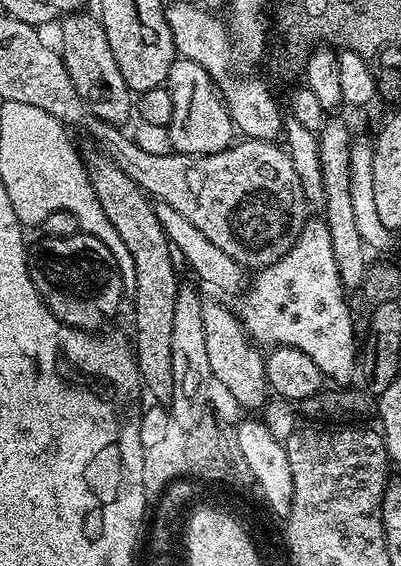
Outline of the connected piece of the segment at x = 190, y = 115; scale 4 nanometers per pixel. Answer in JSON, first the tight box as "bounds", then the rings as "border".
{"bounds":[165,57,233,154],"border":[[[176,57],[175,63],[169,68],[169,76],[166,80],[166,88],[173,100],[173,116],[165,128],[165,134],[171,141],[170,149],[176,154],[216,154],[228,149],[232,145],[233,127],[231,125],[231,113],[227,111],[226,105],[215,85],[212,82],[209,72],[201,68],[188,58]]]}

